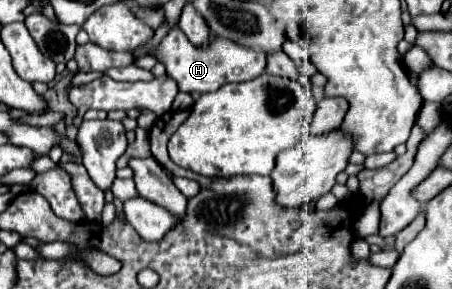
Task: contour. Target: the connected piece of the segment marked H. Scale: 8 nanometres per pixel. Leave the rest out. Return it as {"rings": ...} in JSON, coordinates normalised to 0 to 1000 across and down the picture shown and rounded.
{"rings":[[[396,90],[378,97],[378,111],[361,131],[361,145],[338,173],[352,201],[352,215],[365,221],[369,263],[378,263],[400,318],[414,325],[458,325],[493,291],[507,284],[546,284],[586,249],[591,201],[577,180],[564,180],[555,166],[520,159],[520,145],[502,145],[498,131],[471,131],[471,152],[440,173],[436,159],[423,159],[414,145],[414,125],[396,104]]]}

